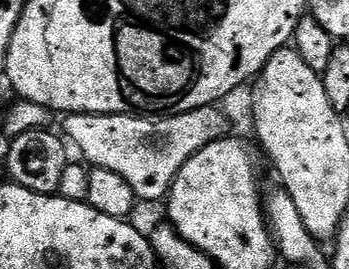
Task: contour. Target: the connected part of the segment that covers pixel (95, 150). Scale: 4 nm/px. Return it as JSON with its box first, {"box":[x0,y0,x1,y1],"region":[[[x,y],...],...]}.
{"box":[63,105,231,202],"region":[[[215,105],[199,107],[186,114],[158,118],[128,115],[69,113],[63,120],[65,137],[82,152],[89,165],[110,169],[128,182],[141,202],[163,201],[178,170],[197,152],[231,132],[223,112]]]}

